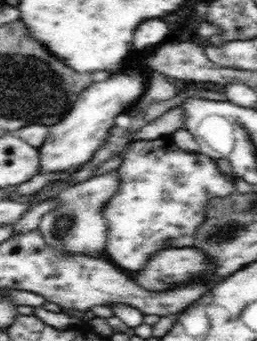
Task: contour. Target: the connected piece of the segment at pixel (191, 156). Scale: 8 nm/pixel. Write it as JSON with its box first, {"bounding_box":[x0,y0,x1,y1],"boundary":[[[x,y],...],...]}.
{"bounding_box":[101,137,236,273],"boundary":[[[171,137],[131,142],[124,156],[123,164],[115,170],[118,171],[116,175],[119,185],[101,210],[101,216],[107,226],[104,255],[107,261],[127,273],[143,270],[149,255],[161,247],[191,248],[197,225],[205,220],[205,209],[209,207],[207,203],[236,193],[233,182],[223,176],[224,173],[219,171],[215,160],[201,152],[182,151]]]}

